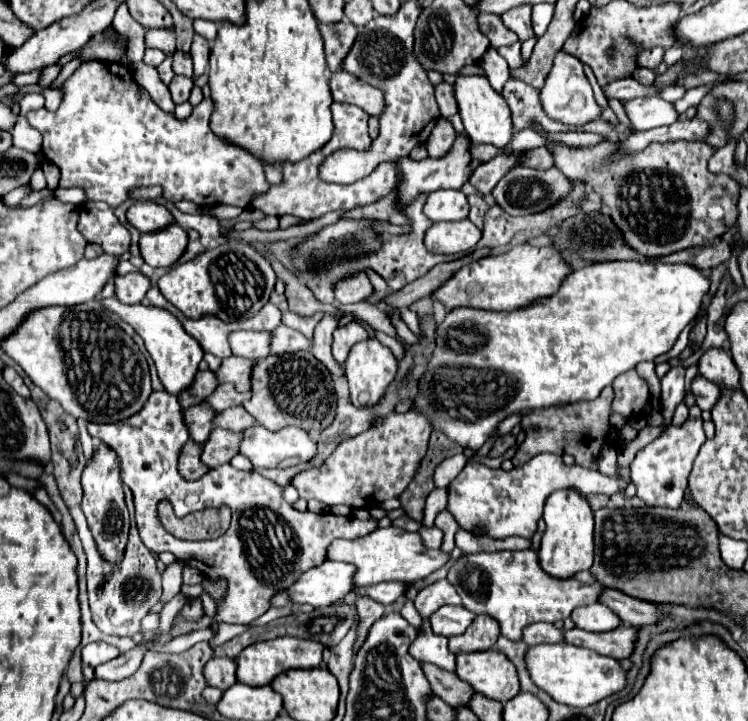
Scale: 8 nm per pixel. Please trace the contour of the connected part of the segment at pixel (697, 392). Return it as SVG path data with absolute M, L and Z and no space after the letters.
M696 376L692 382L692 394L696 396L696 404L702 410L712 410L716 406L716 400L722 396L720 386L712 384L710 380L706 380L704 376Z

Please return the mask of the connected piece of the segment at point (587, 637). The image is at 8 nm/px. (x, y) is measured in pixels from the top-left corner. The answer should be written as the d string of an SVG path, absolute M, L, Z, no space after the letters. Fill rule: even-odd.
M618 626L612 632L604 632L604 634L592 634L592 632L584 632L580 628L574 630L564 630L566 642L574 644L574 646L582 646L582 648L590 648L602 656L610 656L616 660L624 660L630 658L636 646L636 628L628 628L628 626Z

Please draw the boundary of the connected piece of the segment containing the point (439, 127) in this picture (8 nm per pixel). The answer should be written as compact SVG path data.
M440 118L432 130L432 134L426 140L426 148L428 148L428 156L430 158L442 158L452 142L456 138L456 130L452 128L452 124L446 118Z

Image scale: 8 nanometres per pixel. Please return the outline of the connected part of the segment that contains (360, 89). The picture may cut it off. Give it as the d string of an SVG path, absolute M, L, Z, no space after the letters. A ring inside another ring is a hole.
M336 72L330 78L332 96L336 102L348 102L362 108L370 116L380 116L384 110L384 92L356 80L350 72Z

